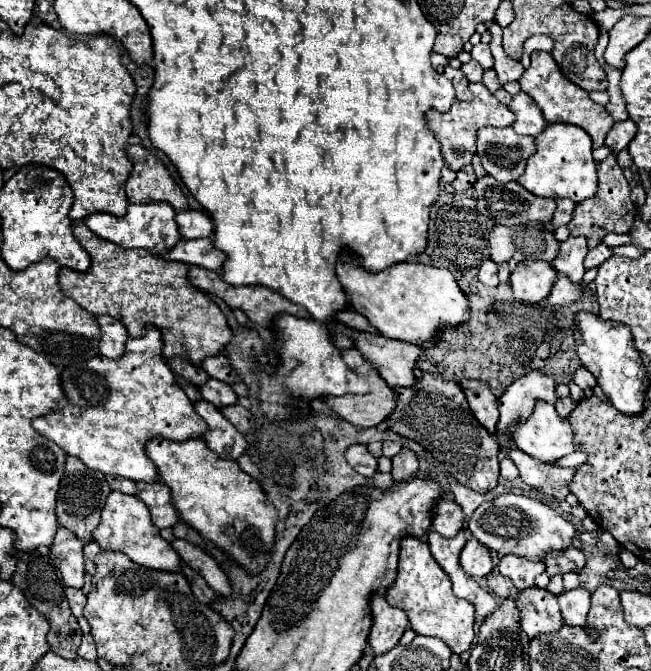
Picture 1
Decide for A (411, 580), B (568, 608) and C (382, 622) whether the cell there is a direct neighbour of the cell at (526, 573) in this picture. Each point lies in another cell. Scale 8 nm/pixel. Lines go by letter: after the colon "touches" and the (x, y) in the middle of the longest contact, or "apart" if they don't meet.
A: apart
B: apart
C: apart

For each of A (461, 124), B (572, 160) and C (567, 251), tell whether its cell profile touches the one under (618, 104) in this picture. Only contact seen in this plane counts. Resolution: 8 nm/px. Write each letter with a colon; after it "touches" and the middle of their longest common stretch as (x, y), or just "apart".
A: apart
B: apart
C: apart

